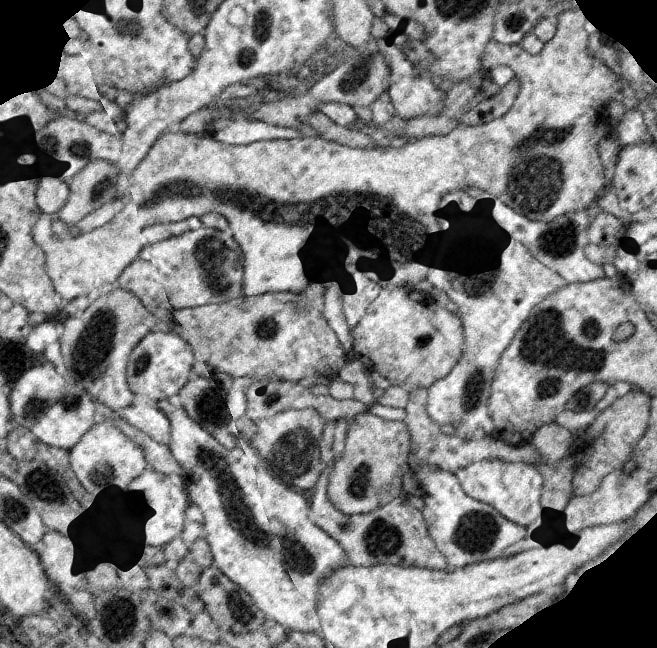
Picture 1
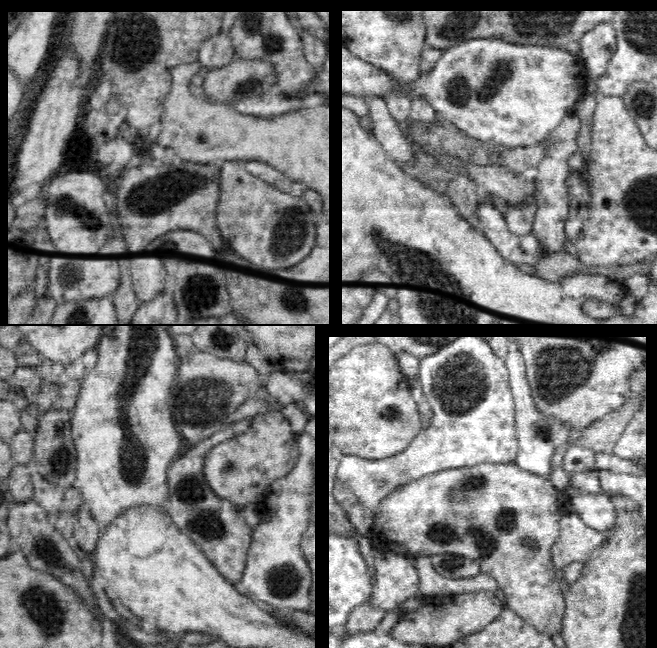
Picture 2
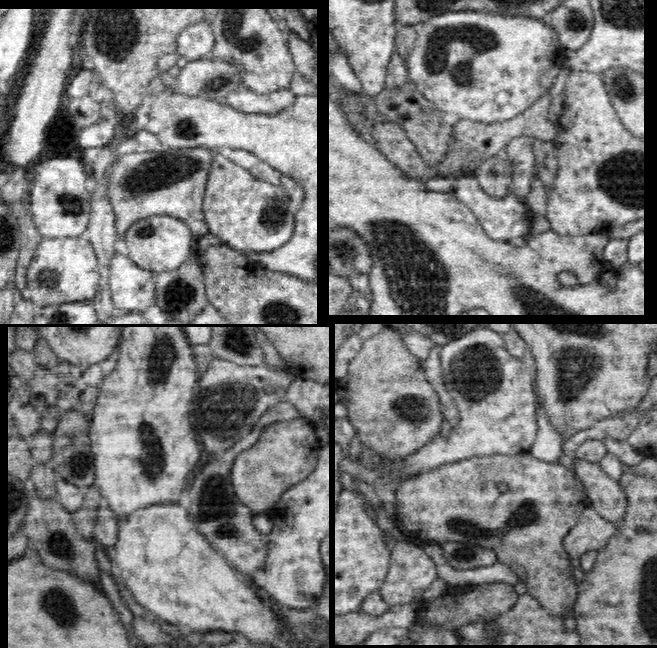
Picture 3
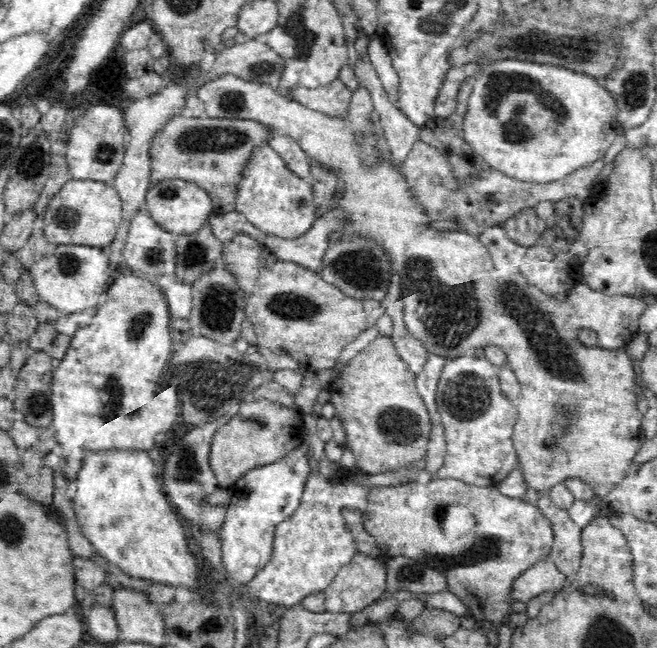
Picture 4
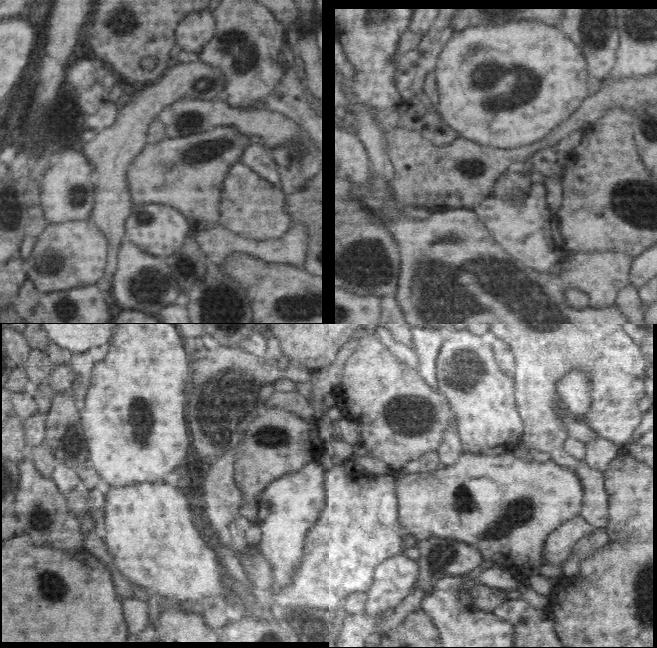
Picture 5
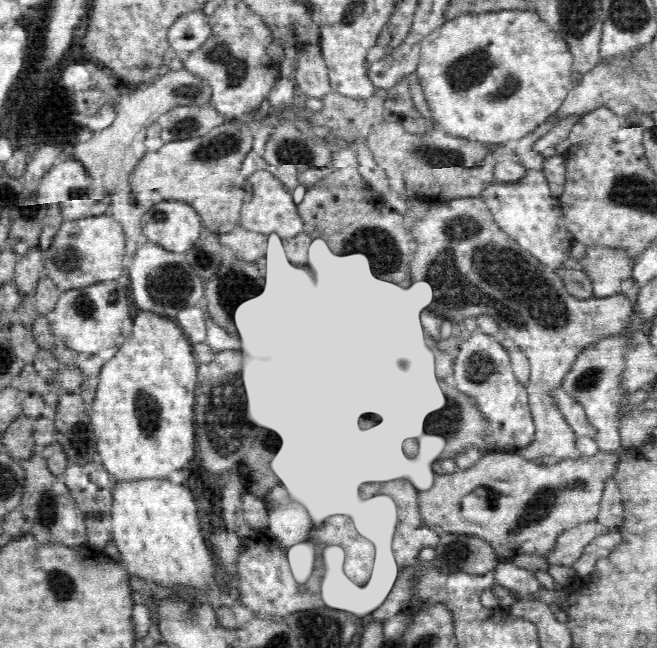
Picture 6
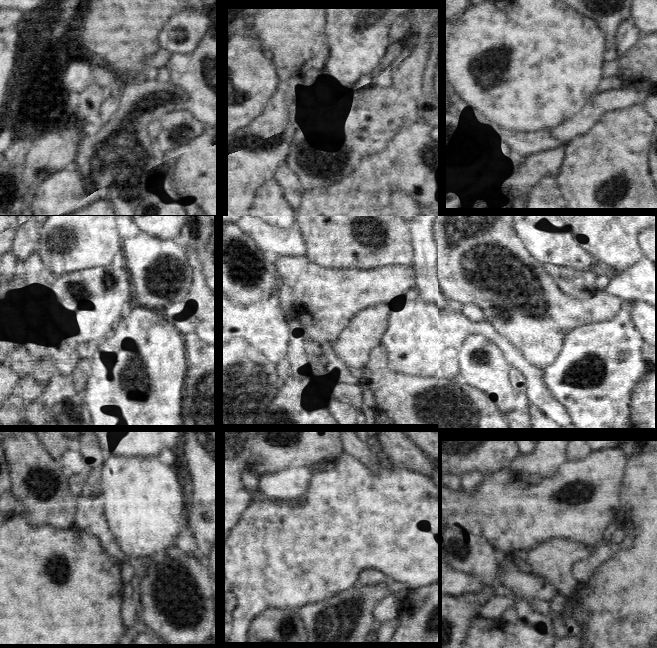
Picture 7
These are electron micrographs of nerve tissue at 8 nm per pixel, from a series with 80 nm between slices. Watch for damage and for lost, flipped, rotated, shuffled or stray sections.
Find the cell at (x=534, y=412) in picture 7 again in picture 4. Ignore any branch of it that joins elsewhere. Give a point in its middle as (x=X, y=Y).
(x=578, y=417)

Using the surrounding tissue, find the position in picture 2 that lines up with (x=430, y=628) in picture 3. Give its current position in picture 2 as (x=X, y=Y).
(x=413, y=639)

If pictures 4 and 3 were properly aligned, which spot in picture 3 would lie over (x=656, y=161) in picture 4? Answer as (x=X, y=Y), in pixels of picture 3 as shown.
(x=611, y=80)

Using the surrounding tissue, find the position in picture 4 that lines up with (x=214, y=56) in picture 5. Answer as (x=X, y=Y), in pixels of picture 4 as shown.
(x=268, y=46)

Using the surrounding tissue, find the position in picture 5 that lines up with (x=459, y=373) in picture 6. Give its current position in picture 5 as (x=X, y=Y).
(x=444, y=373)

